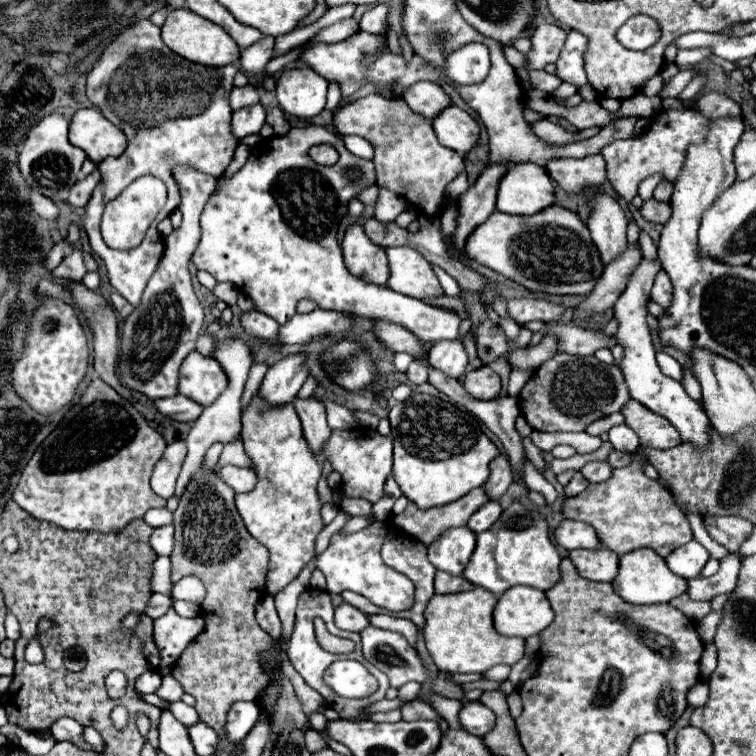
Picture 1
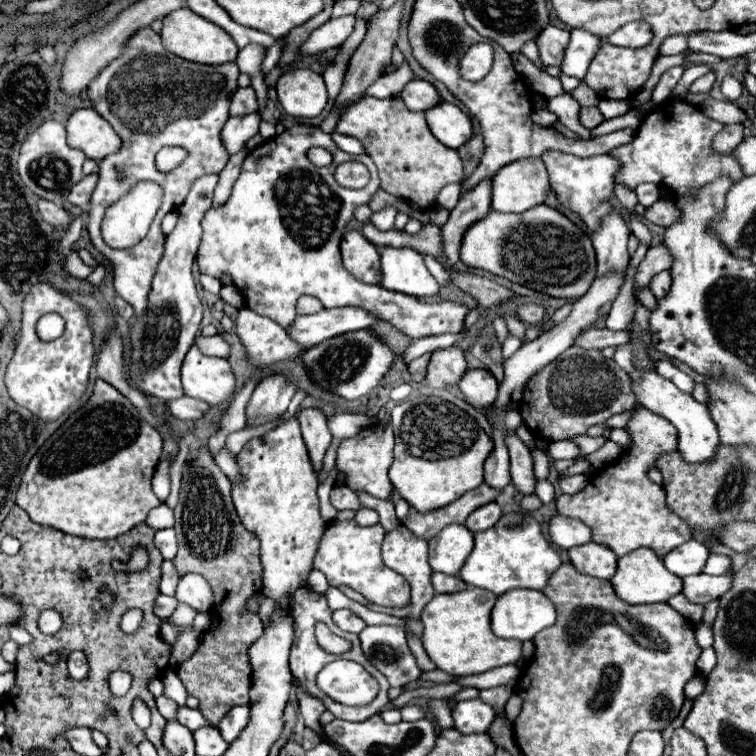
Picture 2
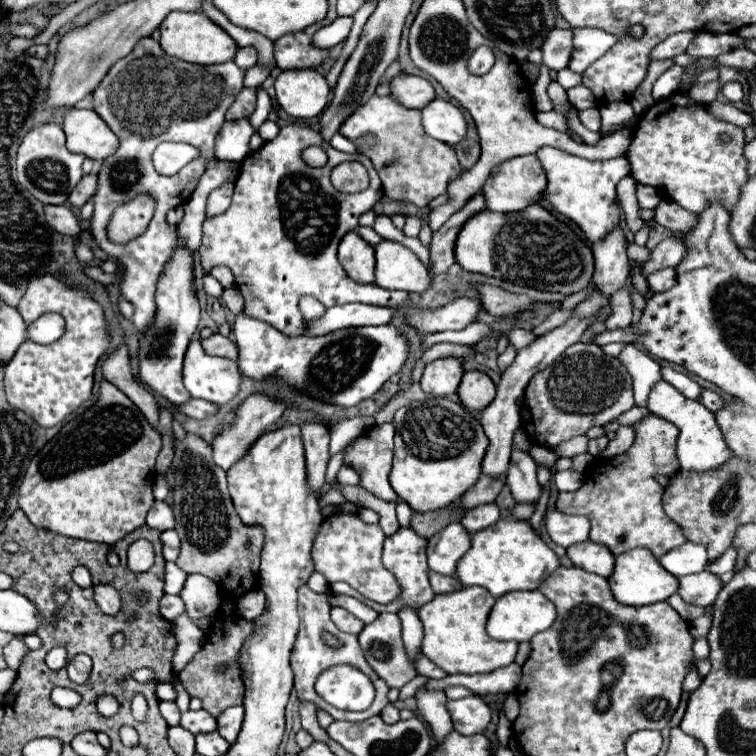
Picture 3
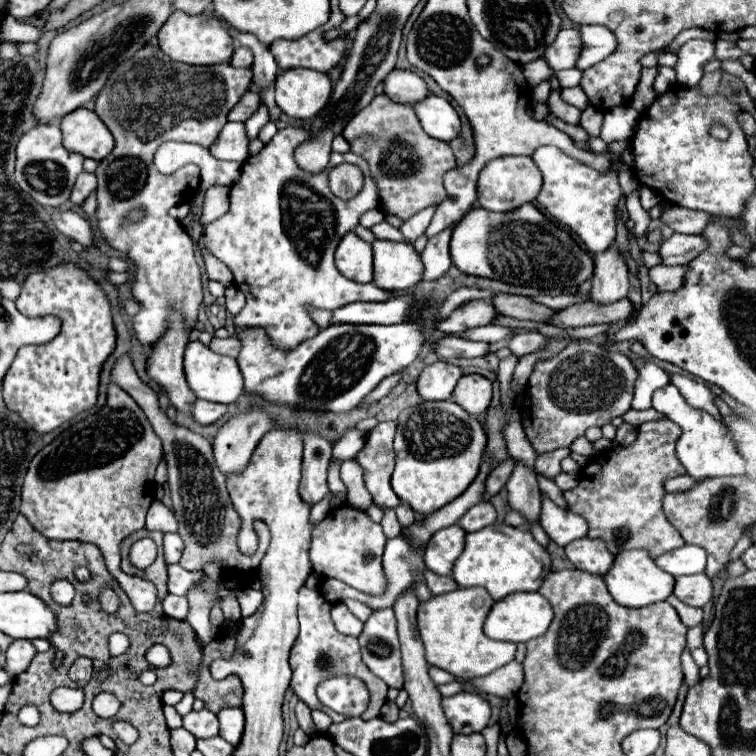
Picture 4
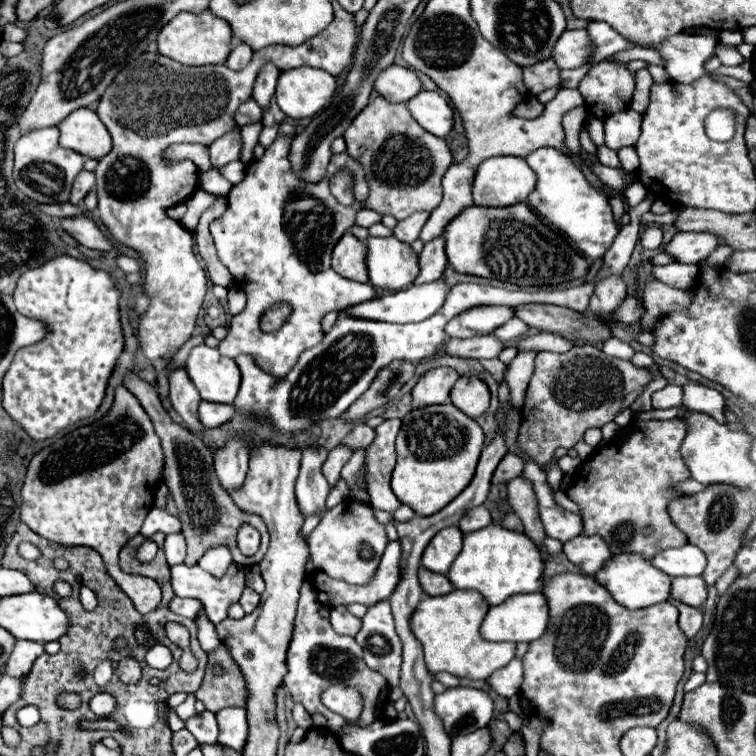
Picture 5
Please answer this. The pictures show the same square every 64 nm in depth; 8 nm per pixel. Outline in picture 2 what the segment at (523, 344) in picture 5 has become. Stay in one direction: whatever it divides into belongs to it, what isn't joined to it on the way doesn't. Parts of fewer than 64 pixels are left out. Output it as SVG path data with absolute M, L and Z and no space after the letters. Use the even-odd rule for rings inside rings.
M504 316L506 318L506 324L508 324L508 330L510 330L510 334L512 336L516 336L516 338L520 338L520 342L524 342L524 338L526 338L526 328L524 328L524 324L520 322L520 320L516 320L514 316Z

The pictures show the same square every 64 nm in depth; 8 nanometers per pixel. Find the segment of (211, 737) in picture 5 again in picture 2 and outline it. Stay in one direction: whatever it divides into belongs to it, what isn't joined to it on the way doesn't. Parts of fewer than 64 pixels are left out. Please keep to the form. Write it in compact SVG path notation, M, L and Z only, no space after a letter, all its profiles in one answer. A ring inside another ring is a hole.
M182 706L178 708L178 722L182 726L186 726L188 730L198 730L198 728L204 728L204 726L210 726L210 722L204 718L204 714L200 710L192 710L188 706Z

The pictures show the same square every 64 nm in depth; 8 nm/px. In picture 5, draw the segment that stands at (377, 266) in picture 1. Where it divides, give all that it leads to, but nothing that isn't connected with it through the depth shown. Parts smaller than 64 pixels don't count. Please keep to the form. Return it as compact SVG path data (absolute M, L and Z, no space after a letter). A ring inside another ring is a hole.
M346 232L334 246L332 268L348 280L368 282L368 272L364 270L364 252L364 242Z

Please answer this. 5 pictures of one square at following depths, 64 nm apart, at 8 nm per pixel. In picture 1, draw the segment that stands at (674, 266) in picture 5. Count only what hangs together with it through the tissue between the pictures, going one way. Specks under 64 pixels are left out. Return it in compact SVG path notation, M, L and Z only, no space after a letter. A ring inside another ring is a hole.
M660 270L660 274L656 276L656 282L652 286L652 300L658 302L662 308L668 308L670 296L672 296L672 282L668 280L668 274L664 270Z

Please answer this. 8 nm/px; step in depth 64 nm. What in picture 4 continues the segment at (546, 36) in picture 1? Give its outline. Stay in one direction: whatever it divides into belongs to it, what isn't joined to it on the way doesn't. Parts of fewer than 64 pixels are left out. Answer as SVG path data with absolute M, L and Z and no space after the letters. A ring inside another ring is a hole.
M562 30L554 44L548 46L548 52L544 54L548 64L558 72L564 68L574 68L578 58L580 58L580 48L582 48L582 38L580 32L574 30Z

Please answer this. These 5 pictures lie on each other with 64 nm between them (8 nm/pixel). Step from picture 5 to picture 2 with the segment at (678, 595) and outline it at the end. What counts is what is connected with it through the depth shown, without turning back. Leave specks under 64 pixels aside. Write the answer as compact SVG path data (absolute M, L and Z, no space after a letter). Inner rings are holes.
M728 570L722 576L710 576L710 574L696 574L696 576L686 576L682 578L684 588L682 594L694 602L694 604L706 604L710 600L720 598L732 582L732 570Z

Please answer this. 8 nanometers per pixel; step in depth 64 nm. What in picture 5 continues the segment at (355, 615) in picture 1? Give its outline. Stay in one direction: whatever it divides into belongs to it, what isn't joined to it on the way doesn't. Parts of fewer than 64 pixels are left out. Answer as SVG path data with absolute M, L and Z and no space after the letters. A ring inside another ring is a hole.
M346 608L330 610L330 624L338 634L346 636L356 636L356 632L360 630L360 618L352 616Z

